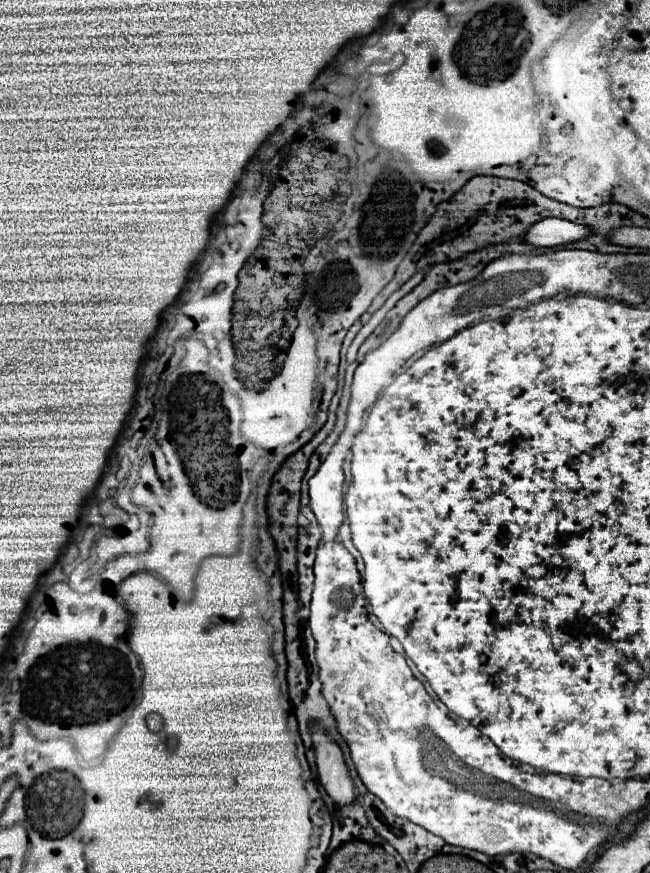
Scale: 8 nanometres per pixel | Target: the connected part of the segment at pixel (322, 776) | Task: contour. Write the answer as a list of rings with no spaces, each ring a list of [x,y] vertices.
[[[312,726],[312,740],[316,748],[316,766],[318,766],[318,780],[334,800],[336,806],[352,806],[358,800],[356,788],[344,764],[342,750],[336,742],[332,742],[318,726]]]

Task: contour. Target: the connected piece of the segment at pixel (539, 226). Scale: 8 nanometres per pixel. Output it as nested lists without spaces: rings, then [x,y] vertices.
[[[544,218],[526,232],[524,240],[534,246],[562,246],[584,240],[590,234],[592,230],[584,230],[584,226],[576,226],[576,222],[568,222],[562,218]]]

